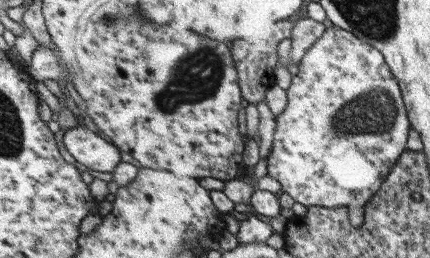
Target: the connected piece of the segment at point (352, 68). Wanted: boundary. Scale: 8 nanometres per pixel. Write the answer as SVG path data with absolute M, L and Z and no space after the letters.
M338 26L326 28L326 31L315 41L315 44L300 60L298 65L298 73L292 76L292 83L286 90L288 103L285 111L275 119L277 126L274 133L272 150L268 157L267 172L270 177L281 183L281 192L287 193L295 202L303 204L303 206L323 206L327 208L345 207L350 211L349 221L355 222L355 226L363 224L363 214L366 203L374 196L382 187L382 183L386 181L386 177L393 170L394 164L398 158L406 153L409 145L410 130L413 124L409 120L409 112L406 110L405 100L402 98L401 85L398 79L394 77L393 72L389 72L389 65L386 63L385 56L382 51L375 47L372 43L368 43L364 39L360 39L351 31L343 30Z

